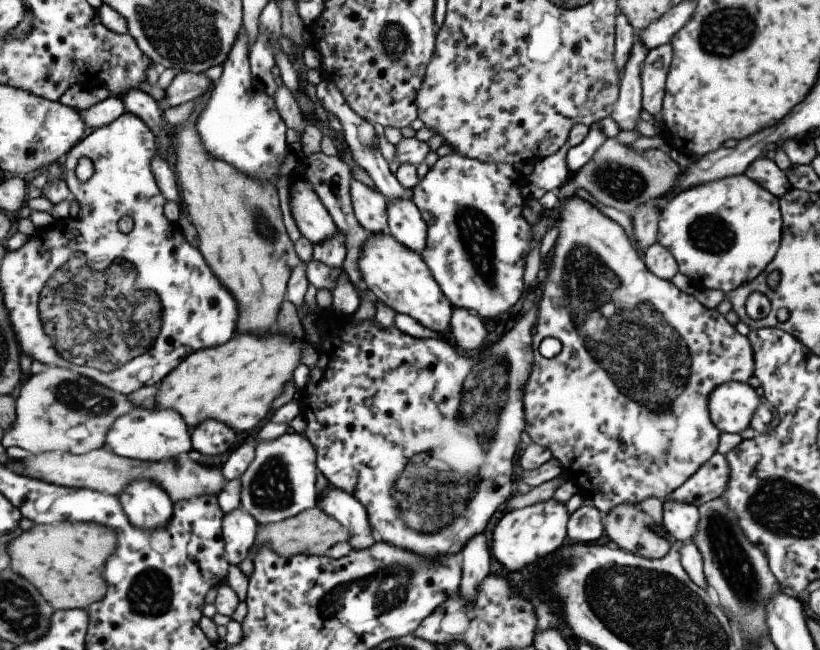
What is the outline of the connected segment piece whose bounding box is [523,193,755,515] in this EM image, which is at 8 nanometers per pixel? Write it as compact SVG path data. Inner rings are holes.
M574 193L565 200L559 201L555 208L559 210L555 222L559 234L547 260L545 277L541 283L538 283L541 291L538 292L539 306L531 342L534 362L523 394L525 431L532 439L532 443L549 448L553 452L553 457L560 461L563 472L568 474L567 480L572 480L574 486L578 488L577 493L604 515L617 504L639 504L647 496L656 496L664 501L664 498L682 486L717 451L722 433L710 418L709 396L719 384L728 383L732 379L746 383L754 375L753 348L749 340L742 336L717 309L702 306L693 294L683 293L671 280L664 280L652 274L636 252L636 244L628 241L628 236L622 227L603 215L595 205ZM548 336L558 338L563 346L561 352L551 359L542 357L538 352L540 342Z

